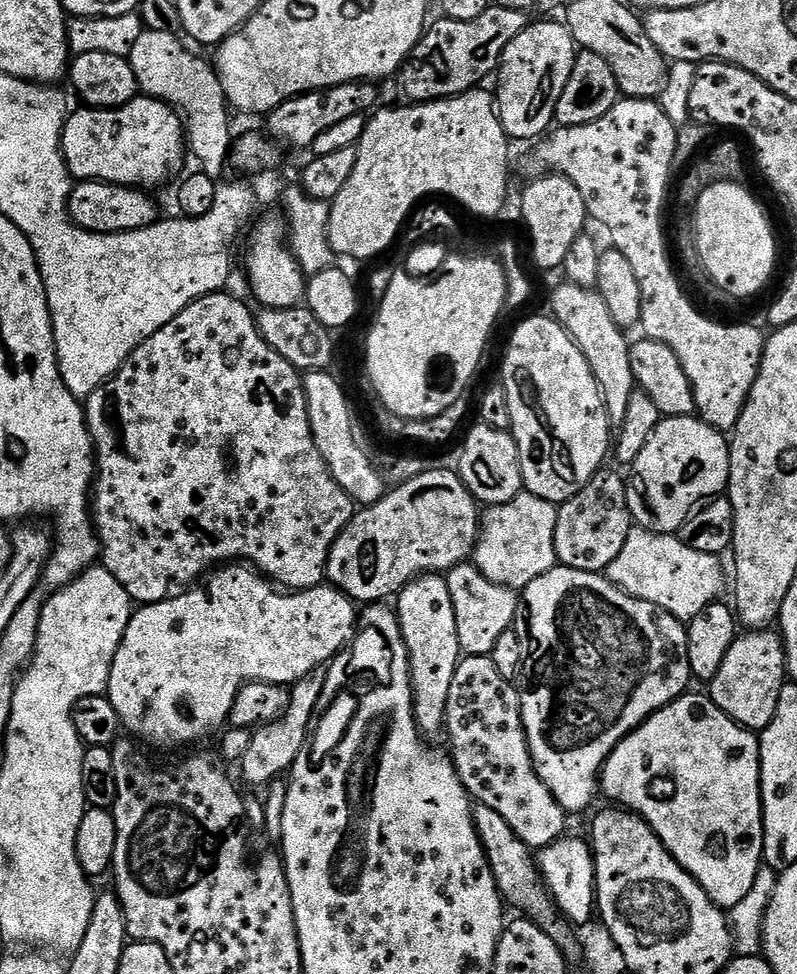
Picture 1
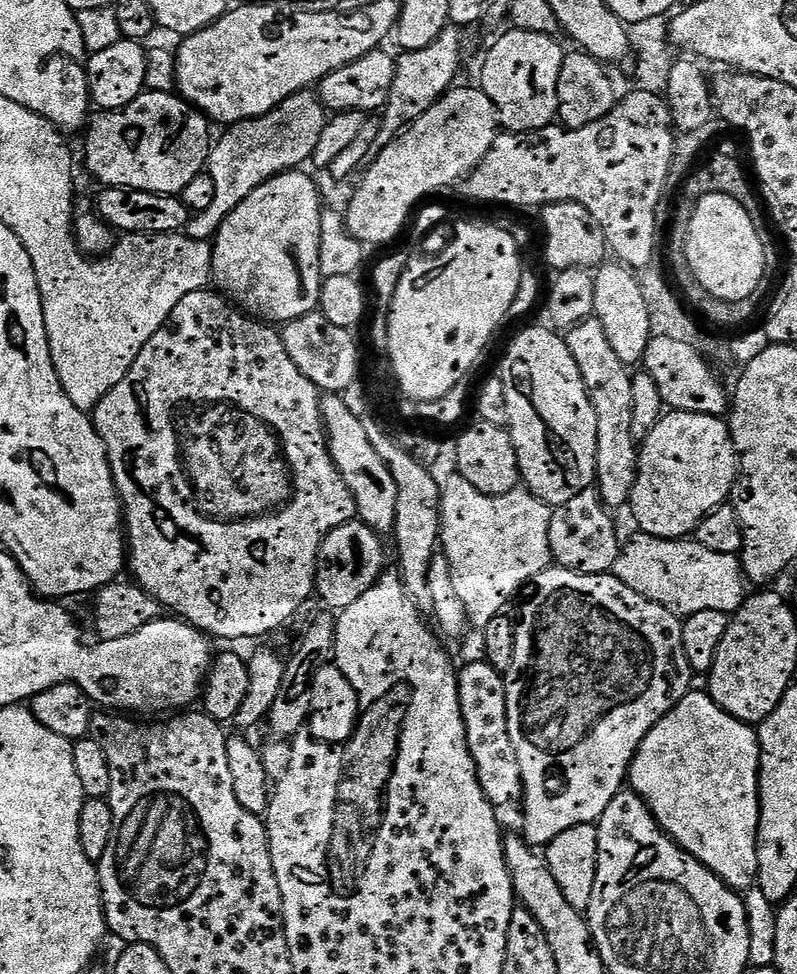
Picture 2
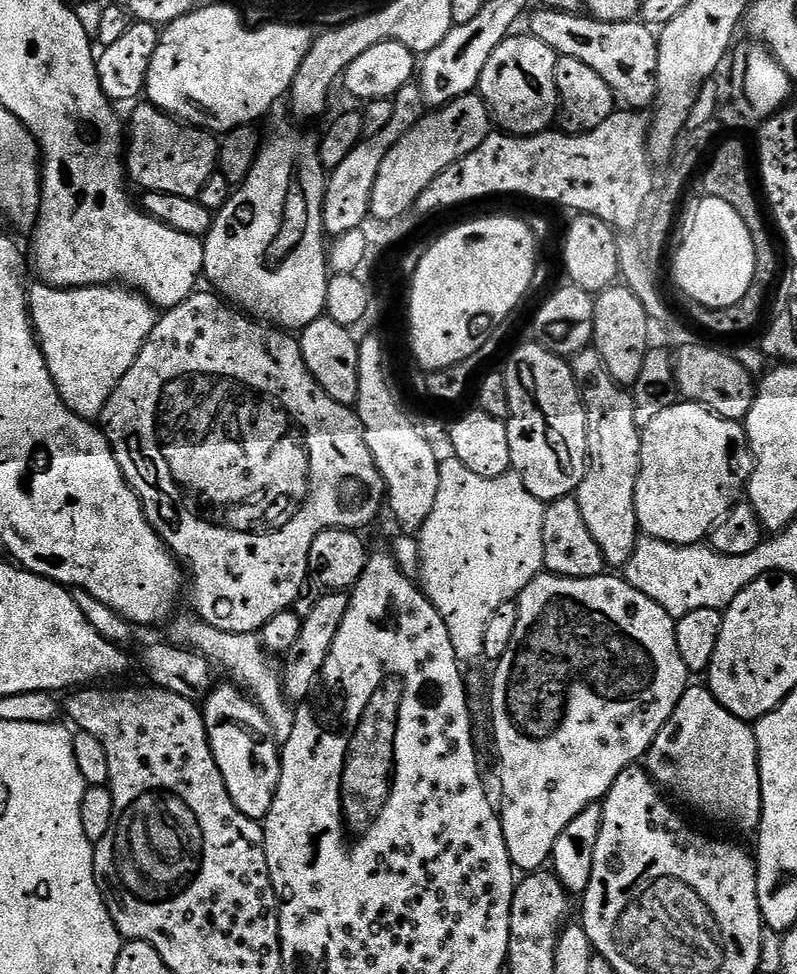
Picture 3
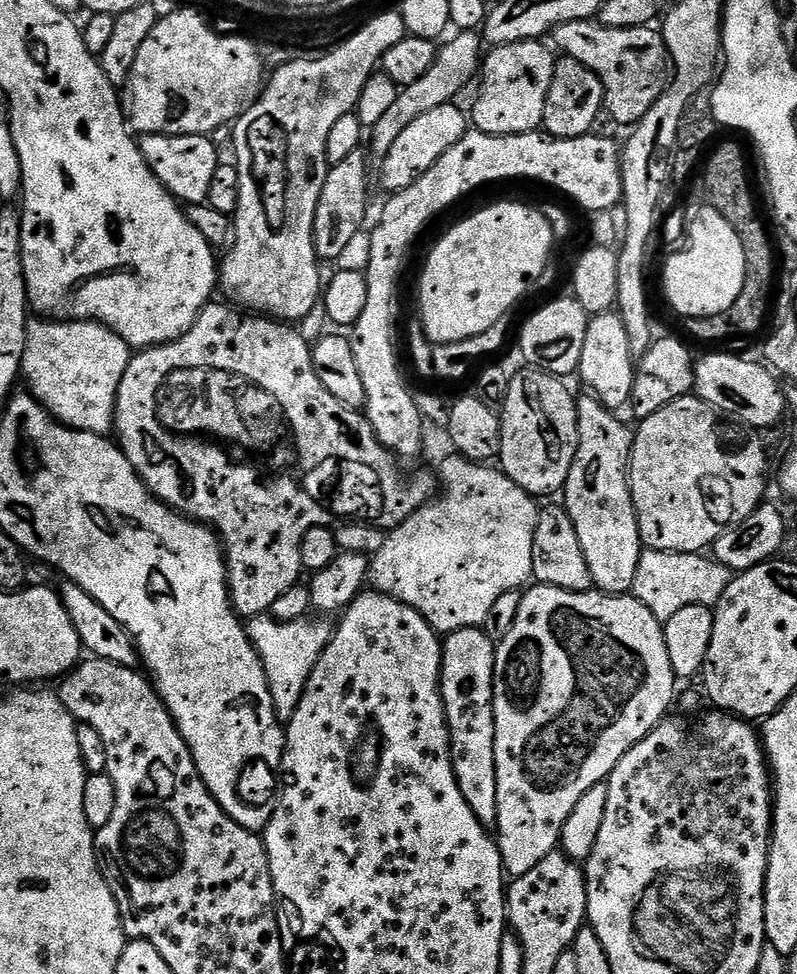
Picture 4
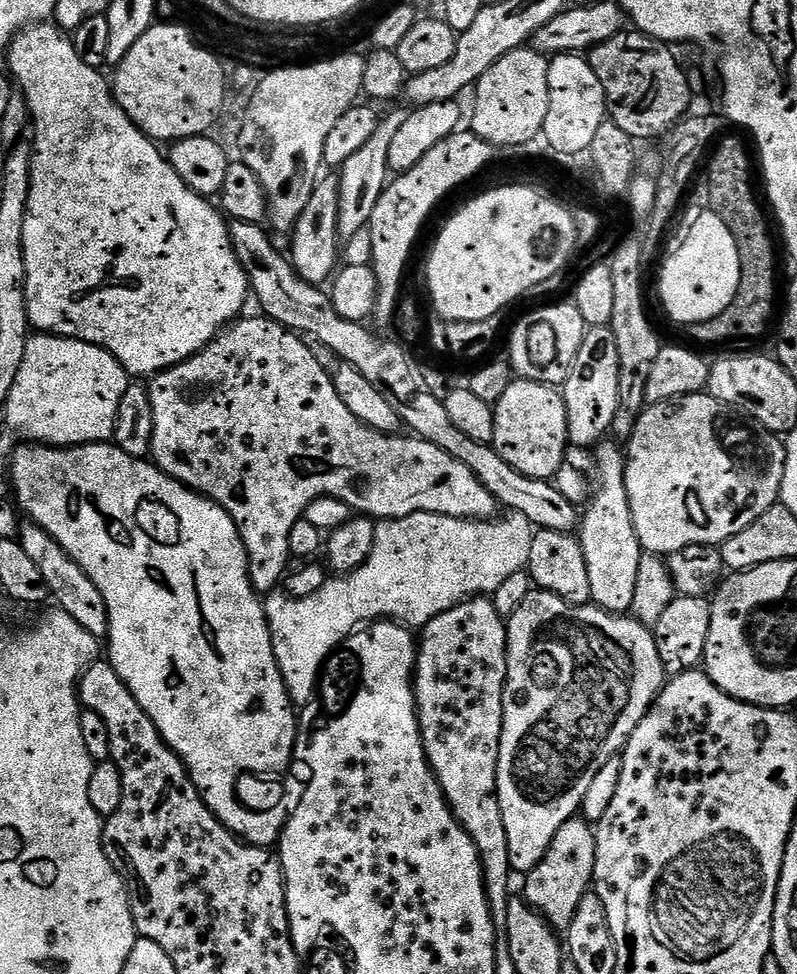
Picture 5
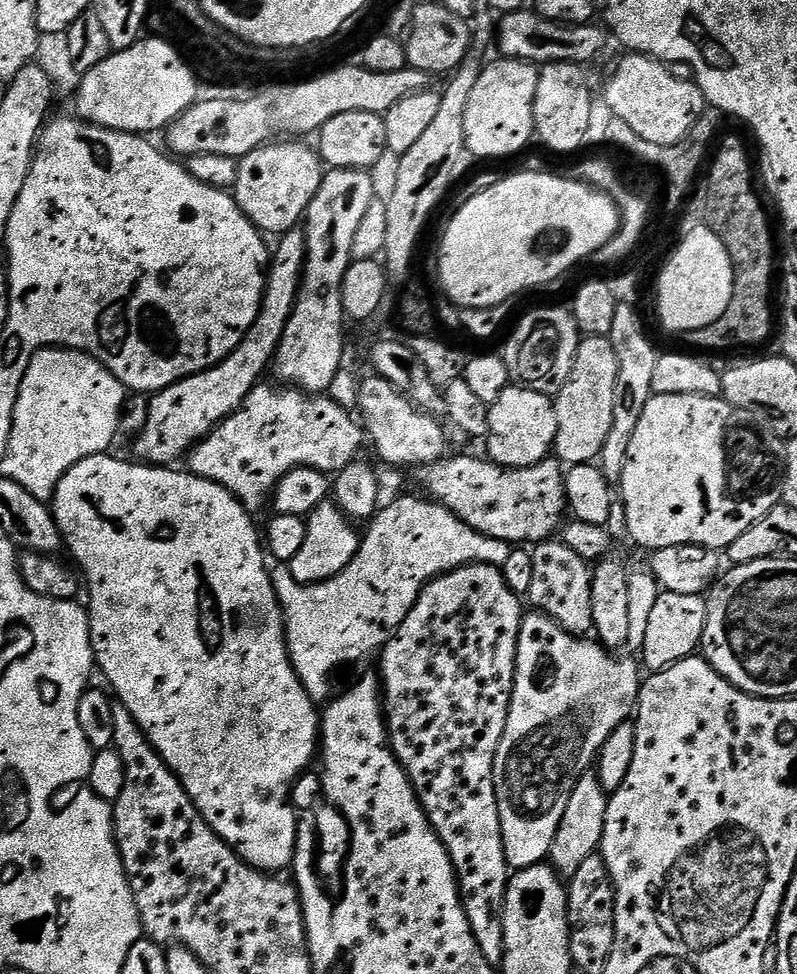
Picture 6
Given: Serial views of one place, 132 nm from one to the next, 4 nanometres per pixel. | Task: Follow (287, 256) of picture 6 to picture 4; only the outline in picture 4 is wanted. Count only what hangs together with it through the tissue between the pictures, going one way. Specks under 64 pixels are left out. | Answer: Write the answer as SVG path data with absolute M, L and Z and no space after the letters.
M363 147L354 150L343 162L331 165L328 177L322 186L322 198L318 198L318 210L314 214L314 244L317 257L324 262L335 262L338 254L365 227L364 219L368 216L368 160L370 156Z

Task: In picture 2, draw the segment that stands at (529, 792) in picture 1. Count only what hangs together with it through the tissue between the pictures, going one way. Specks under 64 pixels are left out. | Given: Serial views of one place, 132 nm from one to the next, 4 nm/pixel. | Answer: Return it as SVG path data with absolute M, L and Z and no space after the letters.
M483 659L464 664L459 669L456 681L462 722L466 726L466 742L486 798L494 806L519 805L524 799L524 782L518 764L518 750L514 750L514 741L510 738L504 676L494 670L487 659Z

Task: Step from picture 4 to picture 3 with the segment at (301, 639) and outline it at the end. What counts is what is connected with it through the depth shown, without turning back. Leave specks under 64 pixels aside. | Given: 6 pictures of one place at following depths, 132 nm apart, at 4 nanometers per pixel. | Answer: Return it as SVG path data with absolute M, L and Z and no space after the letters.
M195 614L184 616L177 624L171 624L167 625L167 628L169 627L168 636L166 636L167 643L173 644L176 648L199 652L201 656L215 662L219 667L221 664L222 667L229 668L241 680L239 683L247 689L252 699L259 704L262 714L266 714L272 727L272 733L276 736L277 745L285 744L290 738L290 734L294 734L296 708L293 701L289 700L288 695L284 692L281 669L278 667L277 661L276 664L272 661L275 660L273 653L265 648L263 639L256 634L239 636L233 632L223 632L210 626Z

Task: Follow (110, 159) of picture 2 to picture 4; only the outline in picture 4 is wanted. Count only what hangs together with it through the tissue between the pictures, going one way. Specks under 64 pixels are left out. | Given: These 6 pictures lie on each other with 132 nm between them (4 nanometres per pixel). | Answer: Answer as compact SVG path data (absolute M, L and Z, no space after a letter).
M148 134L139 141L144 160L152 172L177 200L185 205L207 201L214 174L220 169L222 157L216 144L208 136L162 136Z

